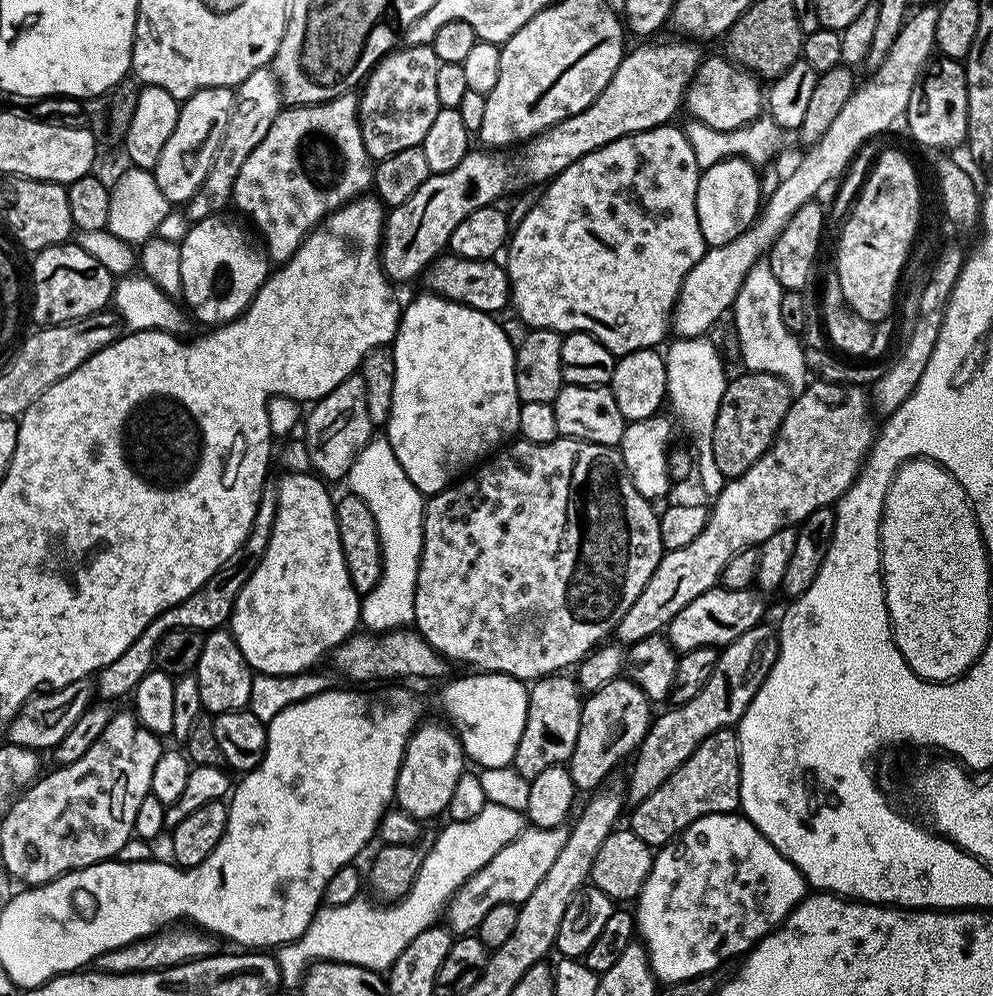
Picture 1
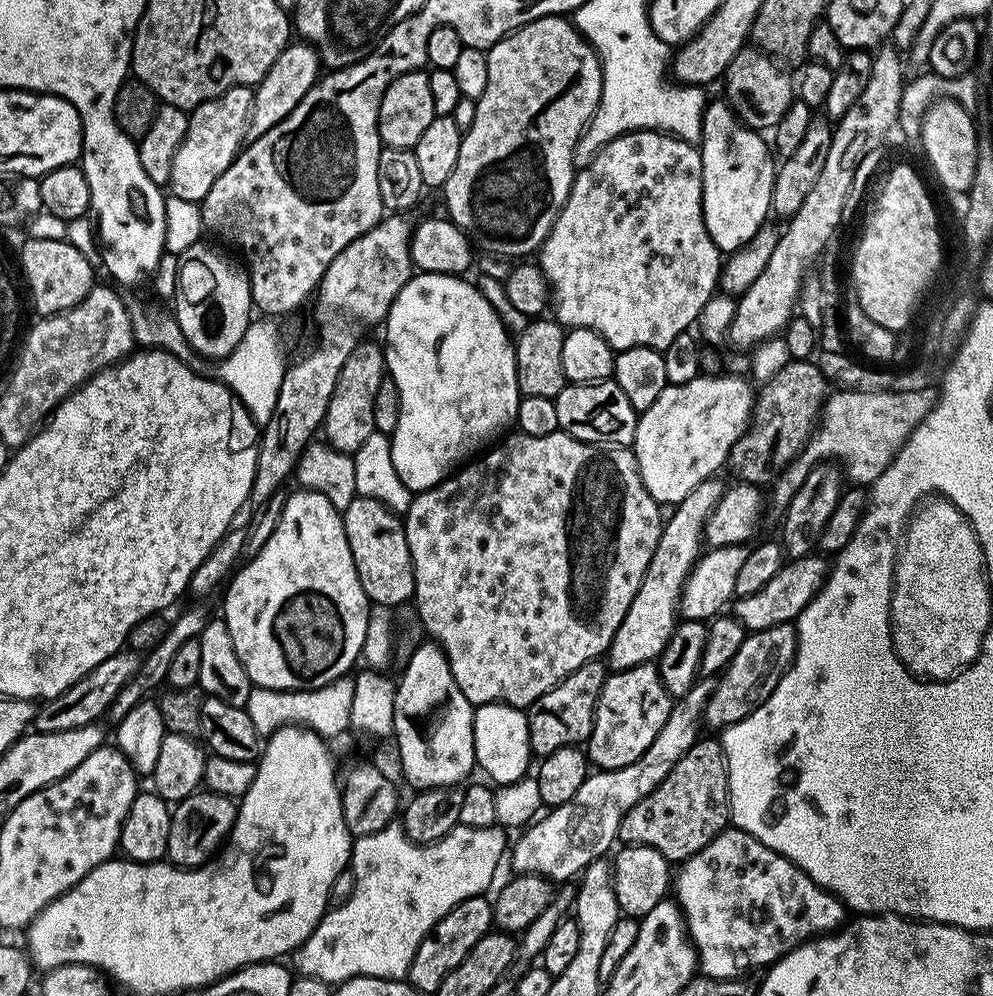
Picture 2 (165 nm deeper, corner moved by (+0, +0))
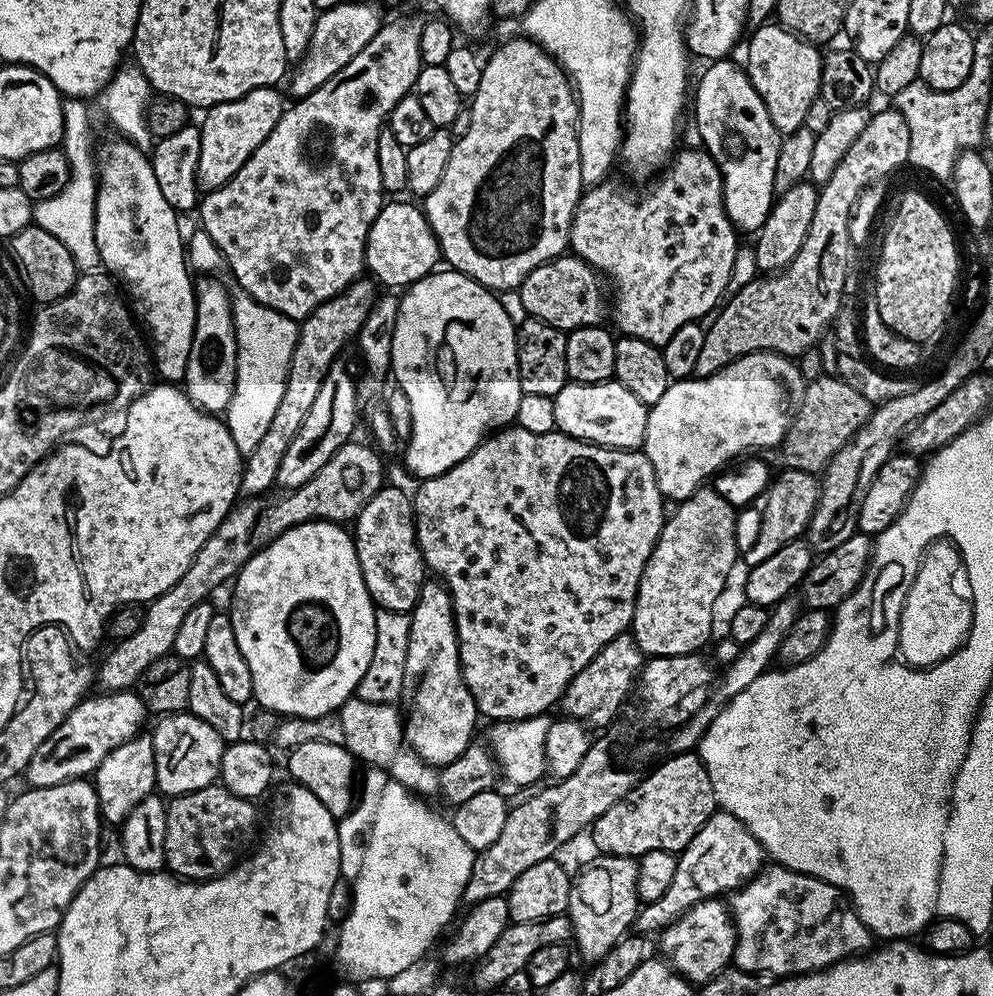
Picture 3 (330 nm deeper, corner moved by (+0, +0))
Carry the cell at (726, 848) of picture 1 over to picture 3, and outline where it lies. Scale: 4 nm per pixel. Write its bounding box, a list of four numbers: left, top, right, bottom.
[730,868,874,978]

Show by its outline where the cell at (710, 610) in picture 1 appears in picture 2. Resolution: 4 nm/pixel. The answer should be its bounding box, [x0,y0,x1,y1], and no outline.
[735,554,829,633]

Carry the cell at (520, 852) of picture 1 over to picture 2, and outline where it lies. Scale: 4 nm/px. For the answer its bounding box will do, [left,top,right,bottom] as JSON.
[510,679,714,882]

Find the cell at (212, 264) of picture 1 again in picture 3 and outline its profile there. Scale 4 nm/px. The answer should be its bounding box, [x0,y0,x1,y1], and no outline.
[182,274,236,414]

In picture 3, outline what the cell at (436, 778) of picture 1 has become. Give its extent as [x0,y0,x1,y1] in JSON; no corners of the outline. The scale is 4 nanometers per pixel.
[402,578,478,766]

